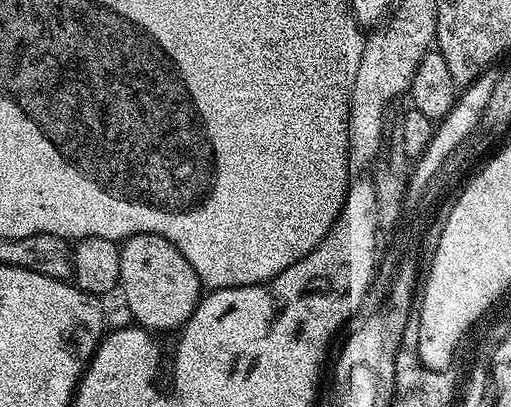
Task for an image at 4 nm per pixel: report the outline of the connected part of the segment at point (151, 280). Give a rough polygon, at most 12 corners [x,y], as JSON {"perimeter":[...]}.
{"perimeter":[[161,235],[122,242],[134,324],[182,330],[201,300],[189,259]]}

